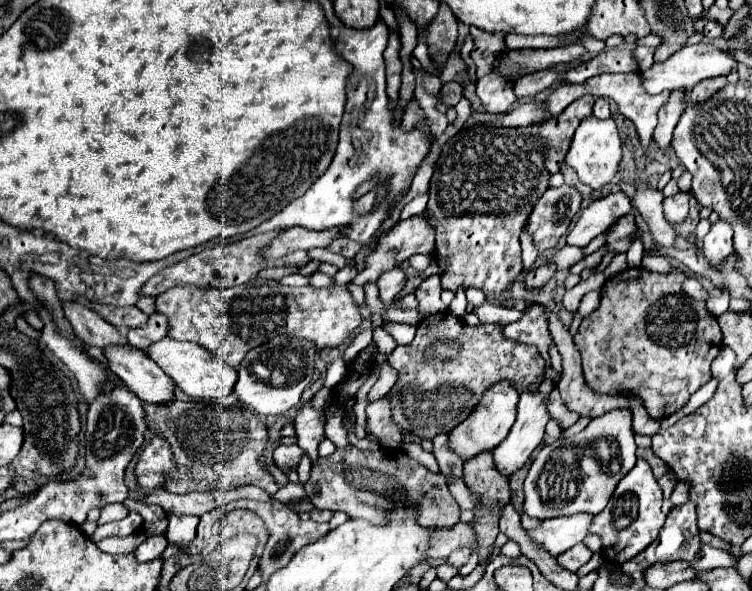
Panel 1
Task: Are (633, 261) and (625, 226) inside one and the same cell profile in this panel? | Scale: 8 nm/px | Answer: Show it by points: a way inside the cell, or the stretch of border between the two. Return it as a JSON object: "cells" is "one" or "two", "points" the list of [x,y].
{"cells":"two","points":[[626,253],[630,249],[632,242],[638,237]]}

